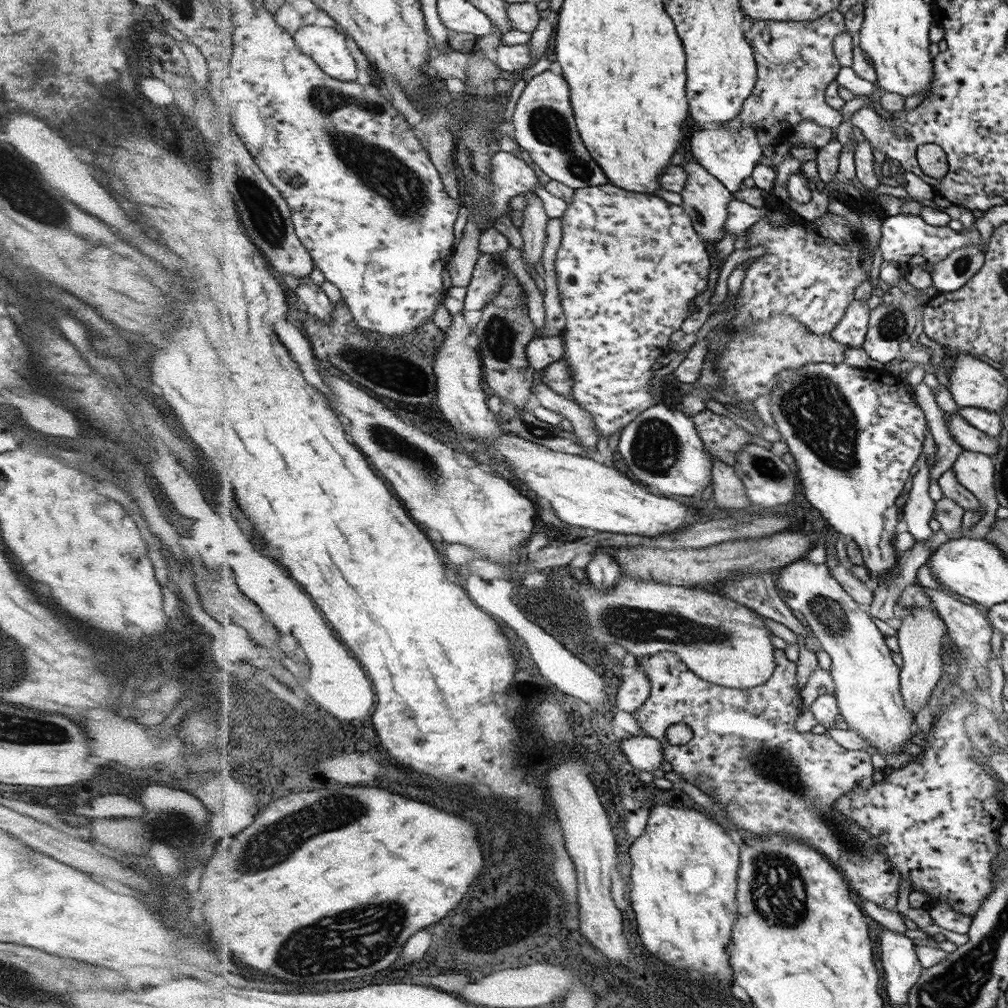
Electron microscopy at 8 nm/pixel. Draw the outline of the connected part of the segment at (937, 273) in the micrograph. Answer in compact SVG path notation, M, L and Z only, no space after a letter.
M981 245L952 252L929 272L934 288L940 293L951 293L964 287L979 272L984 261Z

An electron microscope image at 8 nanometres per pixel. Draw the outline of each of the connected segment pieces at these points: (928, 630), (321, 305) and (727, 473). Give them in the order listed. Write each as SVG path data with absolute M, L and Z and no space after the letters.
M920 588L920 592L915 595L913 606L908 614L900 608L899 617L902 626L898 628L896 638L899 654L904 661L900 672L901 692L907 709L916 714L924 705L928 705L930 695L934 692L940 676L943 675L942 637L946 636L947 628L942 618L936 616L937 610L926 596L924 588Z
M311 277L302 279L301 286L296 290L296 297L306 304L308 312L314 316L329 323L335 321L335 304L328 298L322 285L318 286Z
M715 456L711 457L713 495L720 508L748 508L751 500L746 496L744 485L736 471Z

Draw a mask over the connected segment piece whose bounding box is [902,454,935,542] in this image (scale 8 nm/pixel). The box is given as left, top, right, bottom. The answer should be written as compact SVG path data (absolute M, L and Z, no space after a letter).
M924 455L919 456L919 471L913 477L912 488L905 507L903 517L908 524L908 532L916 541L927 541L933 535L928 522L933 518L935 501L928 495L929 468L928 461Z

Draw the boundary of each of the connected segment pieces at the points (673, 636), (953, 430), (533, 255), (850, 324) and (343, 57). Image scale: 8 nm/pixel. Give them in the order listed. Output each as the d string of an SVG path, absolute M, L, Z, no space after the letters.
M622 571L616 588L606 589L606 592L595 592L591 583L580 584L576 588L580 614L586 617L586 624L590 628L590 638L606 647L608 644L620 644L628 653L638 660L644 656L656 655L663 651L675 653L702 680L713 682L718 686L729 689L747 689L760 686L771 678L775 672L774 648L770 641L772 629L752 608L742 605L727 597L718 596L680 585L662 584L660 581L644 579L638 580L628 577Z
M957 411L954 414L945 413L945 423L948 425L950 434L957 440L960 446L972 452L997 454L999 451L999 439L988 436L985 432L974 428Z
M524 192L522 198L524 218L519 229L524 242L523 258L528 266L535 269L538 262L542 262L549 218L544 211L542 200L535 192Z
M853 300L846 309L840 322L831 330L830 336L840 344L860 348L865 341L869 325L870 307L864 301Z
M306 25L296 34L299 47L308 53L330 76L338 80L356 82L358 66L348 46L346 32L339 27Z

